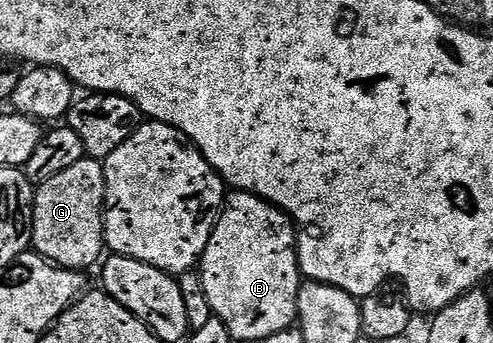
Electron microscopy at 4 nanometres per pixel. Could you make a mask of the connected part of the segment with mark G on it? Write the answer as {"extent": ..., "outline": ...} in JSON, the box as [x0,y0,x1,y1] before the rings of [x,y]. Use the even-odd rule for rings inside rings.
{"extent":[31,158,106,270],"outline":[[[90,158],[77,162],[77,166],[69,166],[69,170],[61,170],[57,178],[49,178],[49,182],[38,185],[33,192],[31,209],[34,251],[60,268],[88,270],[95,263],[96,267],[105,252],[103,218],[106,194],[103,165]]]}

